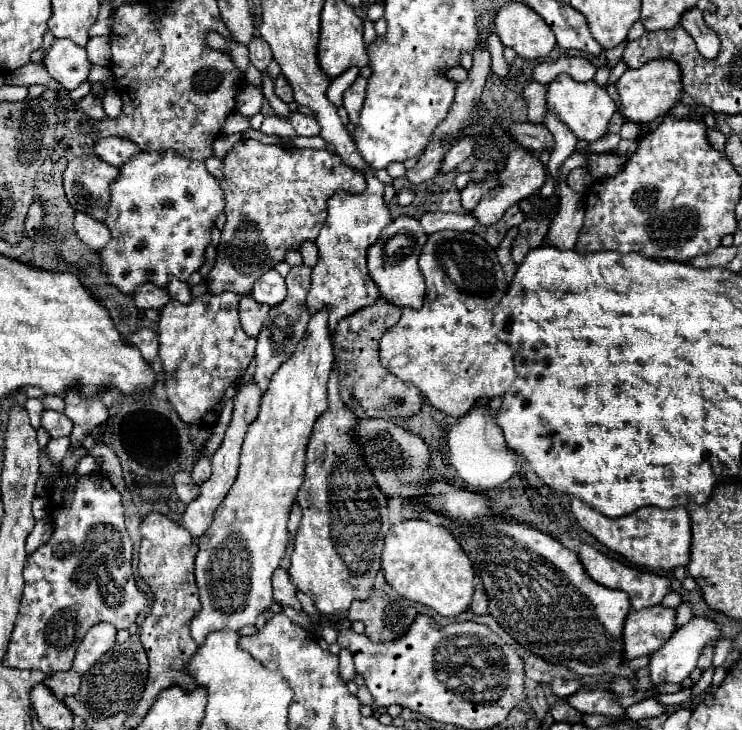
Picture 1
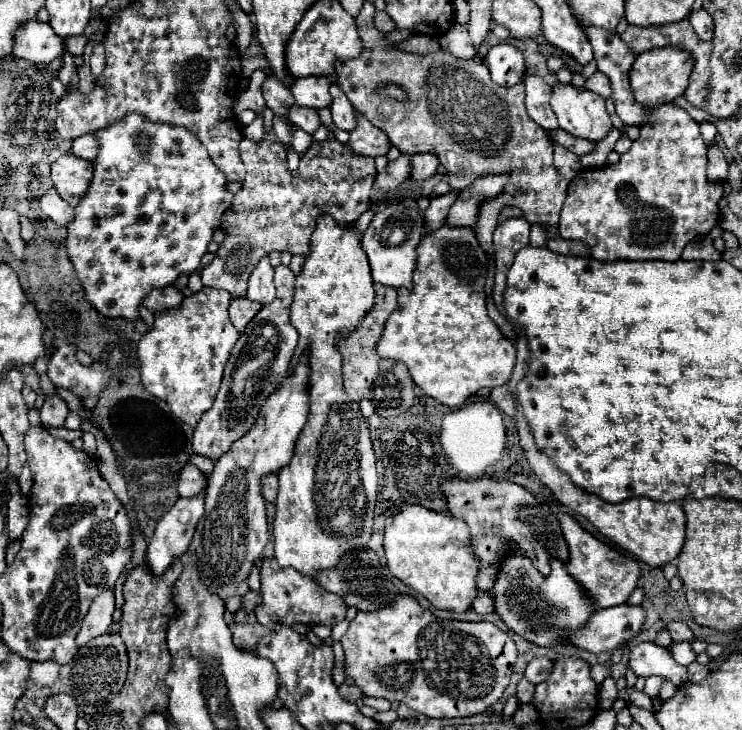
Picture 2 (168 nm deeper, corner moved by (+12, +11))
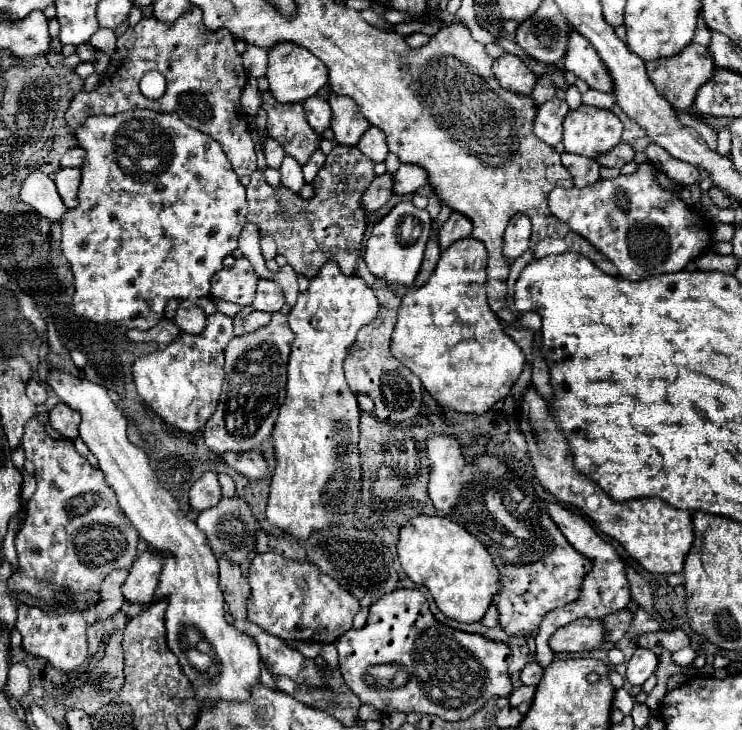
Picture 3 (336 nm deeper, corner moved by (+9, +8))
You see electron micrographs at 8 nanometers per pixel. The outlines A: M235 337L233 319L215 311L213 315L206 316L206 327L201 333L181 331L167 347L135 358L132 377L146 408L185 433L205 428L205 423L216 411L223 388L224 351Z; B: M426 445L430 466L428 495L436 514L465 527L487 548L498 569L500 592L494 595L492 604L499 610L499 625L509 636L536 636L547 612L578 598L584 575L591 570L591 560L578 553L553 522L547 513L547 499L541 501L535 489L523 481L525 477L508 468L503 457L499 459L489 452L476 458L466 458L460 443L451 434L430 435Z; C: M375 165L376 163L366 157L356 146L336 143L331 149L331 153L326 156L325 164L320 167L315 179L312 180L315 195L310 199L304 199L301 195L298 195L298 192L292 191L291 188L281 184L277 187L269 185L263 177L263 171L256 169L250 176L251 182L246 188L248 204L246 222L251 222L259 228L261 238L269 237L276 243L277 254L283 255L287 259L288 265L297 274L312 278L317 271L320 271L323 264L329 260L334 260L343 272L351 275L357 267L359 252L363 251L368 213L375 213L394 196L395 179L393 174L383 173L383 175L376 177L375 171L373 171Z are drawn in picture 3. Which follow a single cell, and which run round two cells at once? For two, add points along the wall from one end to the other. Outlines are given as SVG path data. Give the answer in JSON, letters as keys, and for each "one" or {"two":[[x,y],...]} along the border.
{"A":"one","B":"one","C":{"two":[[376,177],[367,187],[361,199],[364,208],[368,212]]}}

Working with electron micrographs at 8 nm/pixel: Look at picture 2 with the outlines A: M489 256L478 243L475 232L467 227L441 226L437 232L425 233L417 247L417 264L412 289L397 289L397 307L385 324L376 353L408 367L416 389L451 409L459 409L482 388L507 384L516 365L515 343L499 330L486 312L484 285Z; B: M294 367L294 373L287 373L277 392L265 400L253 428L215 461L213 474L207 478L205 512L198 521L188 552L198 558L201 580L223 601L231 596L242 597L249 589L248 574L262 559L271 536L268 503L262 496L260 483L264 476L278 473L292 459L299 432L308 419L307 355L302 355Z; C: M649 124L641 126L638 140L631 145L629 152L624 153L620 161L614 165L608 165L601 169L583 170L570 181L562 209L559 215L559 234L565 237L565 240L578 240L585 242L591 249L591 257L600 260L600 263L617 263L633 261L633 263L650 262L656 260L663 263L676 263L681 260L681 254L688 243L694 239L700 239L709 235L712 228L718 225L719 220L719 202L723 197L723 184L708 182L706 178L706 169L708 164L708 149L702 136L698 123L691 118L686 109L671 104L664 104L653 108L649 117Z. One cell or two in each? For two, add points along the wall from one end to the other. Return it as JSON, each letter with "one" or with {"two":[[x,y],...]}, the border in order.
{"A":"one","B":"one","C":"one"}

